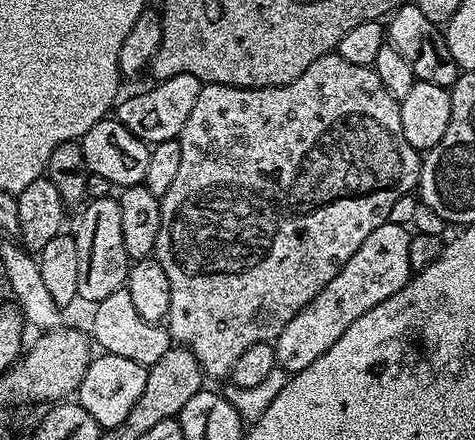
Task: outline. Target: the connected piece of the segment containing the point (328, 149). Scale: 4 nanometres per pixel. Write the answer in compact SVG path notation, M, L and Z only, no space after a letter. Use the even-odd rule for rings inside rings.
M338 52L327 53L317 59L300 77L288 85L246 89L232 85L204 84L201 95L185 127L181 127L178 138L181 147L181 164L173 179L169 191L161 198L161 231L157 231L154 260L165 267L165 276L169 279L169 311L165 328L171 334L176 346L187 349L199 360L199 365L208 378L226 378L231 365L241 359L253 343L274 342L285 331L285 323L310 303L338 275L341 267L377 231L377 227L388 224L389 207L401 199L401 195L412 192L419 184L420 150L415 149L405 139L405 130L401 127L399 101L385 89L385 83L376 75L370 65L358 65L341 59Z

